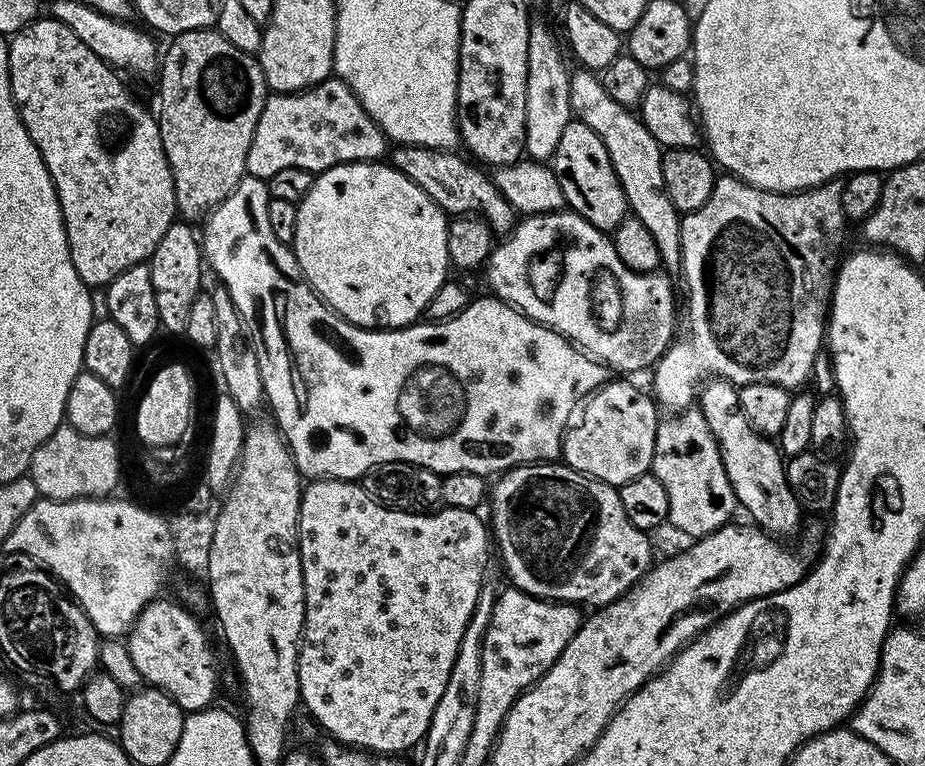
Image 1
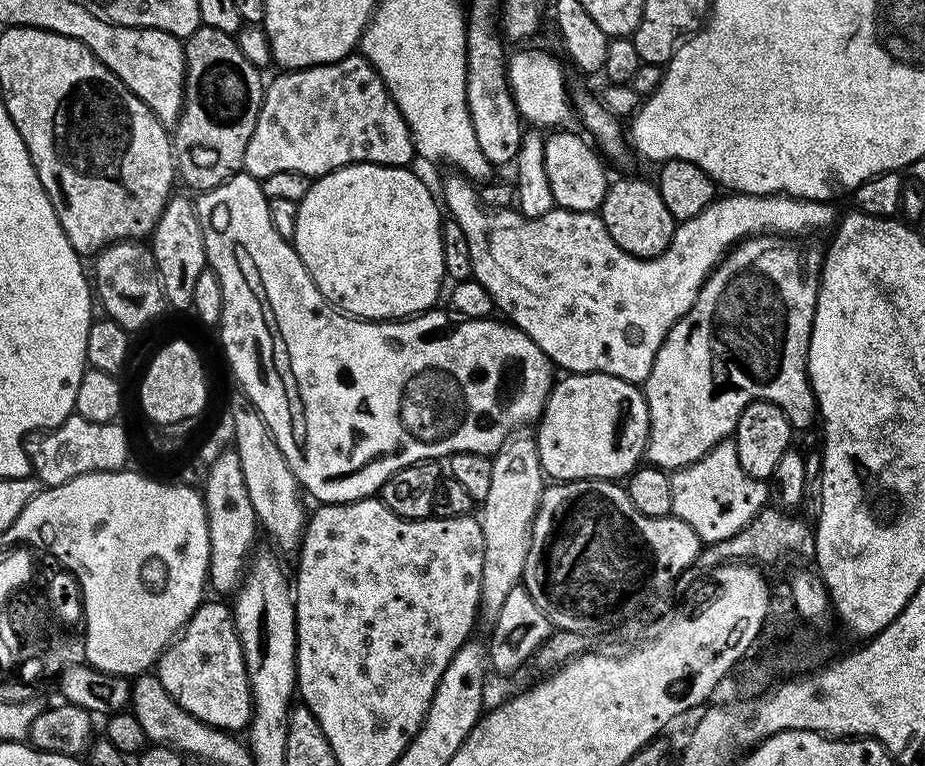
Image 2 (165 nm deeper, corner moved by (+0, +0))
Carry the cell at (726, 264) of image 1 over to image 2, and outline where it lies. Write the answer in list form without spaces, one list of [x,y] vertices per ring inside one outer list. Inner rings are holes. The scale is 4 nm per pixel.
[[[756,234],[743,242],[737,243],[713,268],[704,285],[700,288],[694,306],[670,330],[670,334],[662,342],[658,354],[654,358],[654,366],[648,379],[643,381],[642,391],[648,400],[648,446],[646,460],[649,465],[665,470],[684,468],[701,460],[716,444],[731,437],[736,431],[736,423],[740,412],[753,400],[769,400],[780,406],[788,415],[788,423],[793,429],[808,428],[817,423],[818,409],[816,395],[812,392],[812,384],[808,380],[808,351],[810,350],[810,334],[816,313],[816,295],[820,289],[820,269],[822,267],[822,248],[816,244],[796,245],[792,238],[780,234]]]

